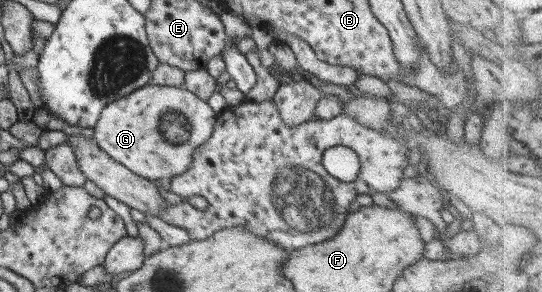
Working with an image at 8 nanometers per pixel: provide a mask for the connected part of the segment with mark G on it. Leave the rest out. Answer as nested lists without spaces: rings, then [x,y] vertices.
[[[145,84],[131,93],[110,101],[99,114],[93,129],[93,140],[109,157],[130,169],[135,175],[149,181],[171,179],[183,173],[191,163],[193,150],[207,141],[217,114],[209,108],[205,100],[183,87]]]

